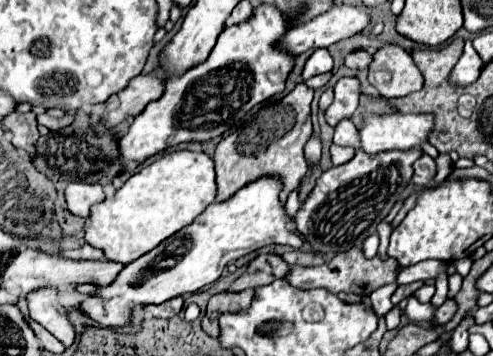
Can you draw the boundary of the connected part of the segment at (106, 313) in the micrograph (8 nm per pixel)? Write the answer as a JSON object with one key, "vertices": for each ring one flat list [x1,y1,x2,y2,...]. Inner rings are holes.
{"vertices":[[262,176,242,186,226,202,210,204,190,226,184,226,178,234,166,238,166,242,150,250,146,258,130,262,110,286,100,288,98,294,86,298,80,308,100,326,128,326,132,304,160,304,164,300,196,292,218,280,228,262,270,244,302,248,304,238,288,228,294,220,286,214,286,206,278,198,280,192,282,180,278,176]]}

